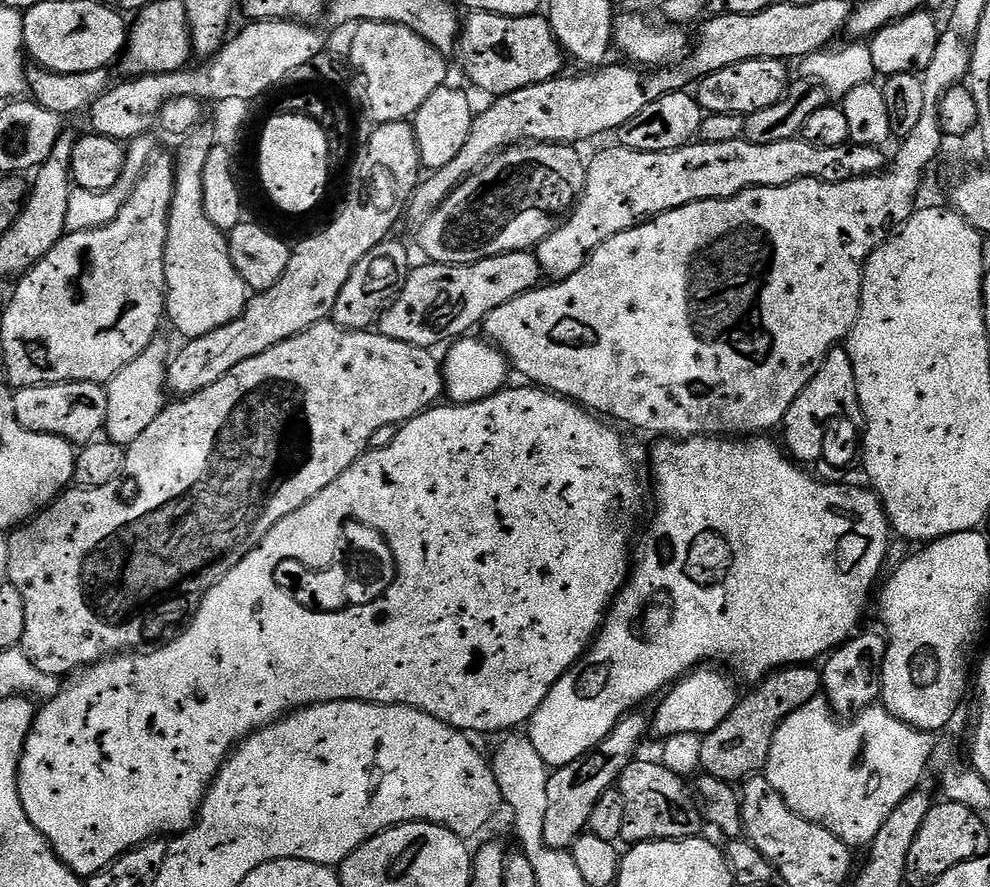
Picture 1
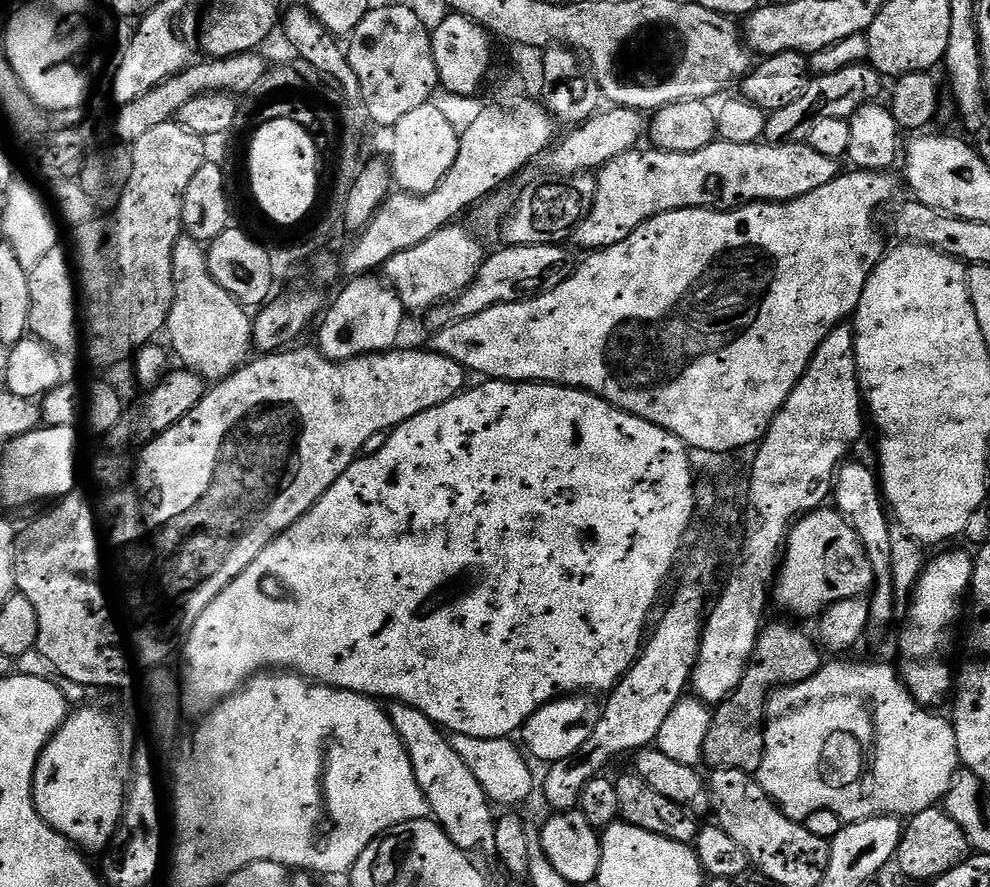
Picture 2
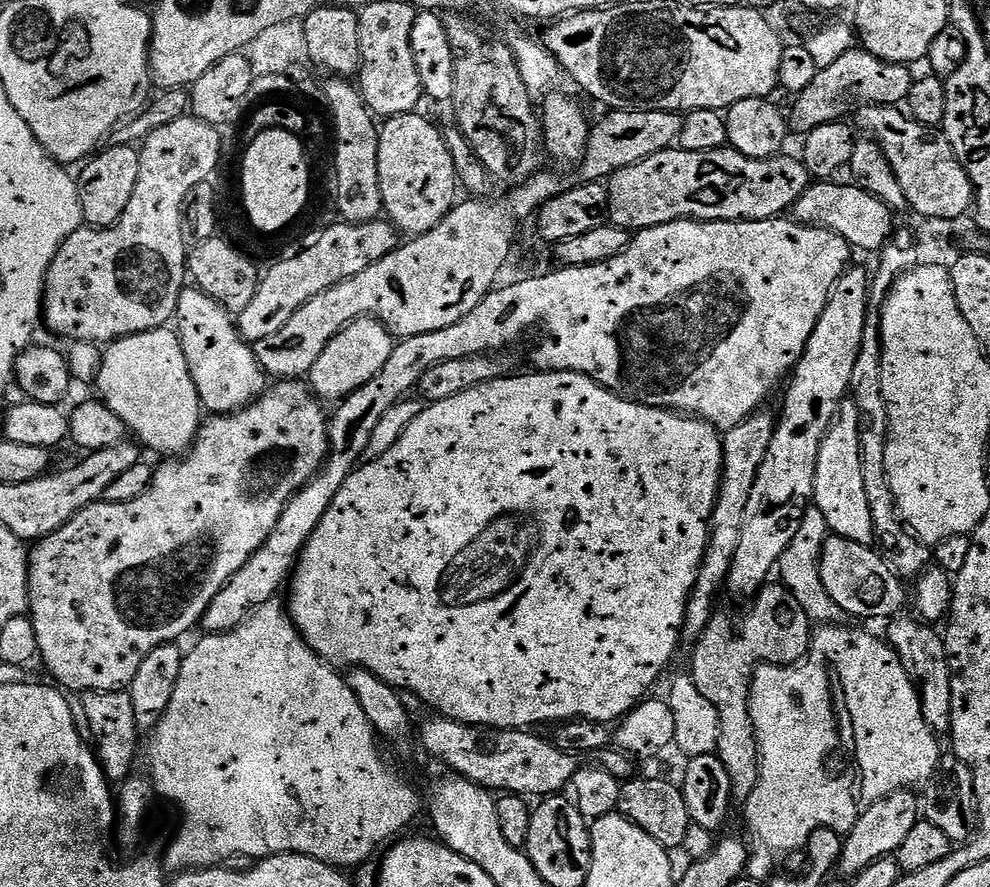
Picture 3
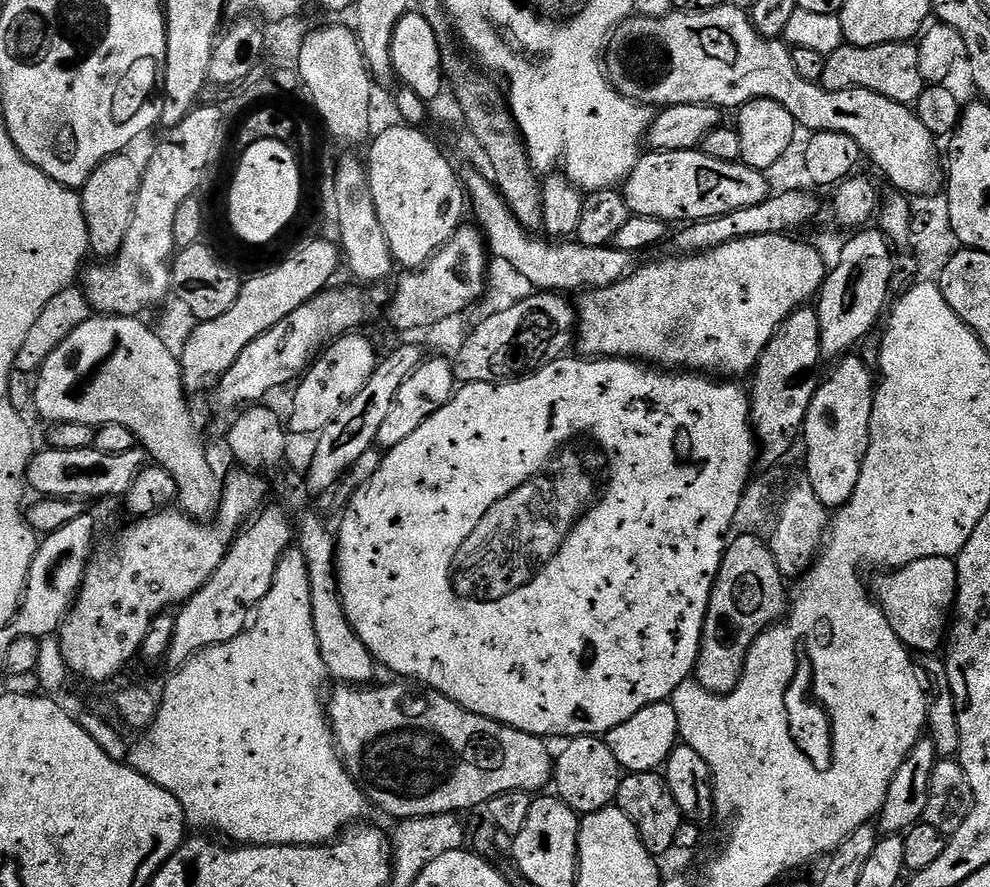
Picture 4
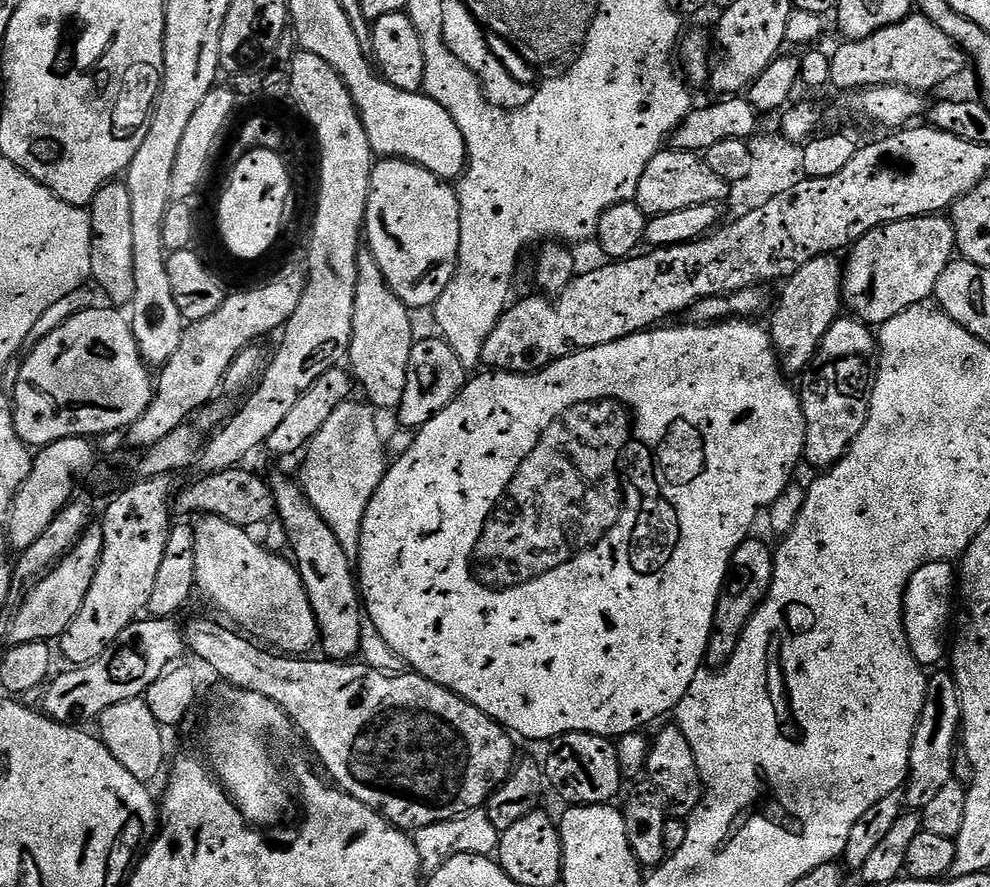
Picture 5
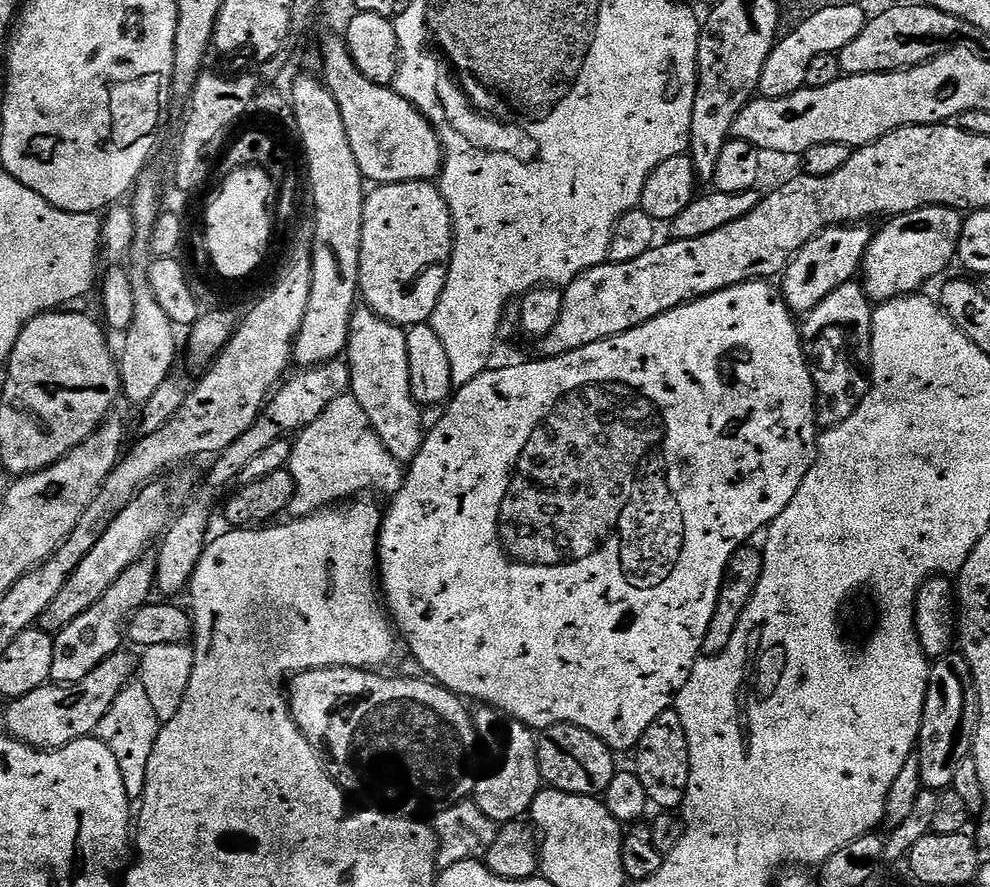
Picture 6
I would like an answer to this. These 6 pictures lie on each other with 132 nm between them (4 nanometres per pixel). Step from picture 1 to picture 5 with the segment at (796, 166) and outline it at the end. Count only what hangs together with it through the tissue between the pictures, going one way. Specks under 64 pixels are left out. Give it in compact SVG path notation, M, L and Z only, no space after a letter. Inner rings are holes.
M661 150L642 170L642 182L638 182L635 204L651 218L658 214L670 214L670 210L686 210L686 206L720 204L729 199L729 185L695 152Z

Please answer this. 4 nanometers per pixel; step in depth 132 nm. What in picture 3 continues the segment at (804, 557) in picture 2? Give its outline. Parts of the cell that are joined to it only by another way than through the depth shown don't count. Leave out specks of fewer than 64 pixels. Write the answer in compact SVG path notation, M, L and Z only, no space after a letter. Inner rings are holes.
M829 535L821 547L820 572L826 593L840 607L841 613L876 620L879 616L895 617L903 609L900 607L904 604L905 585L875 547Z

